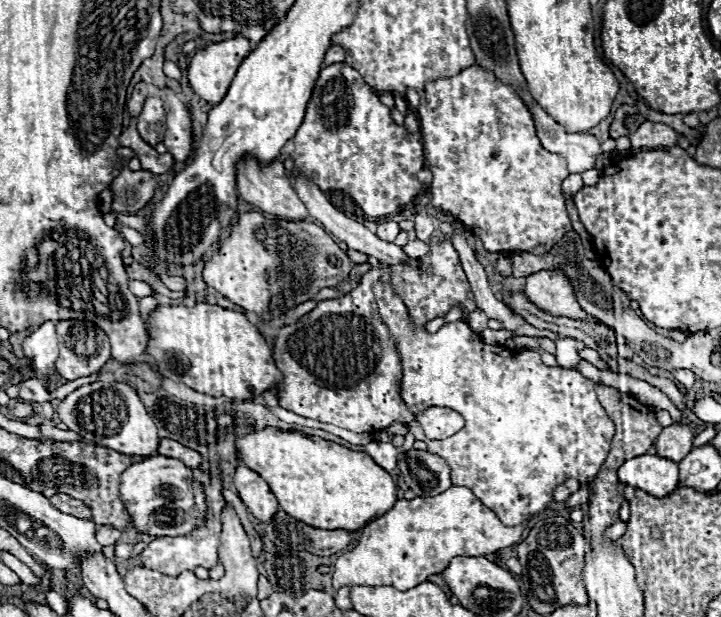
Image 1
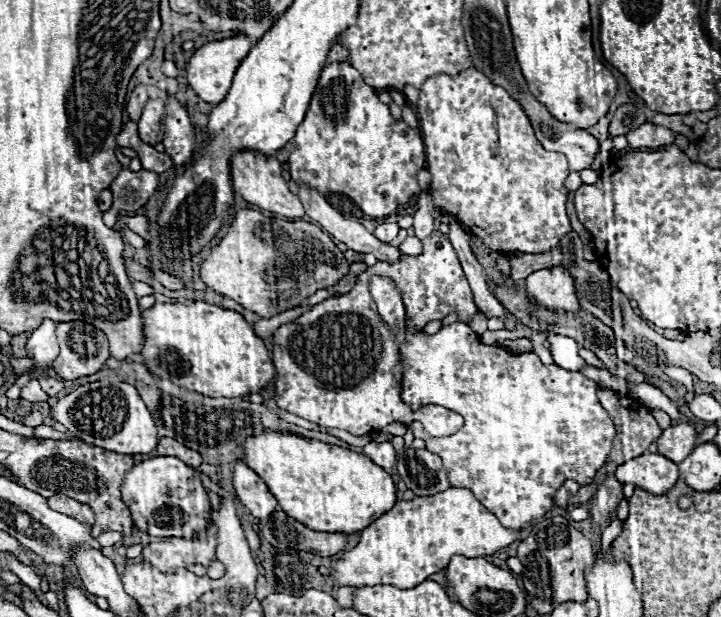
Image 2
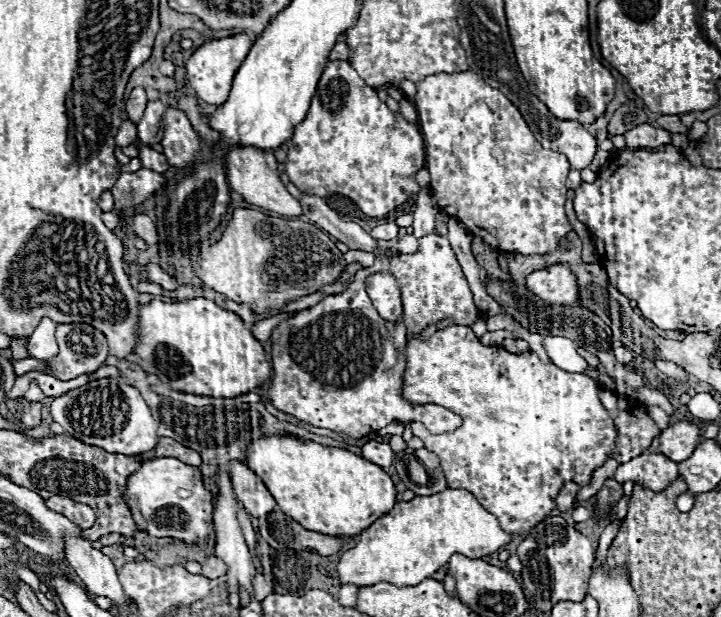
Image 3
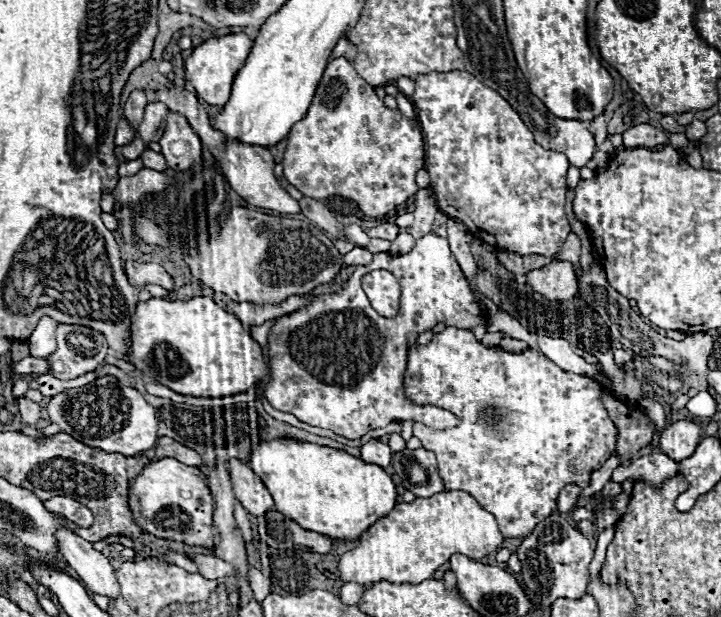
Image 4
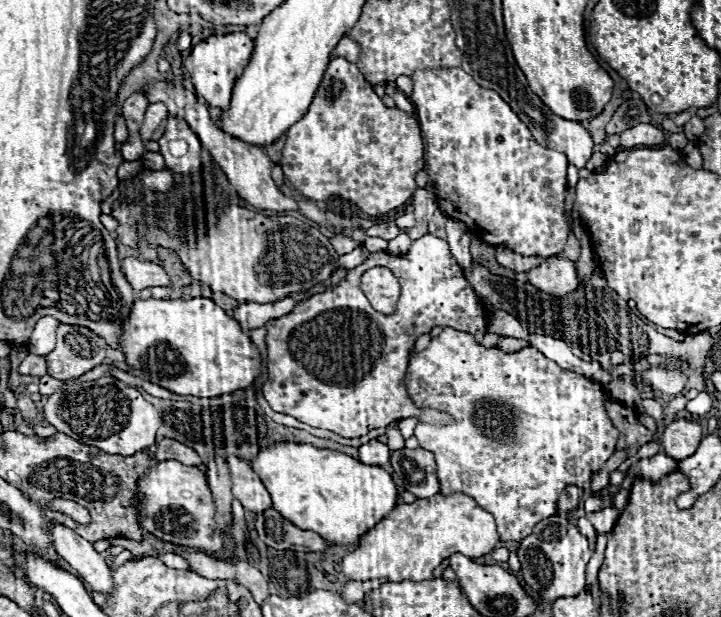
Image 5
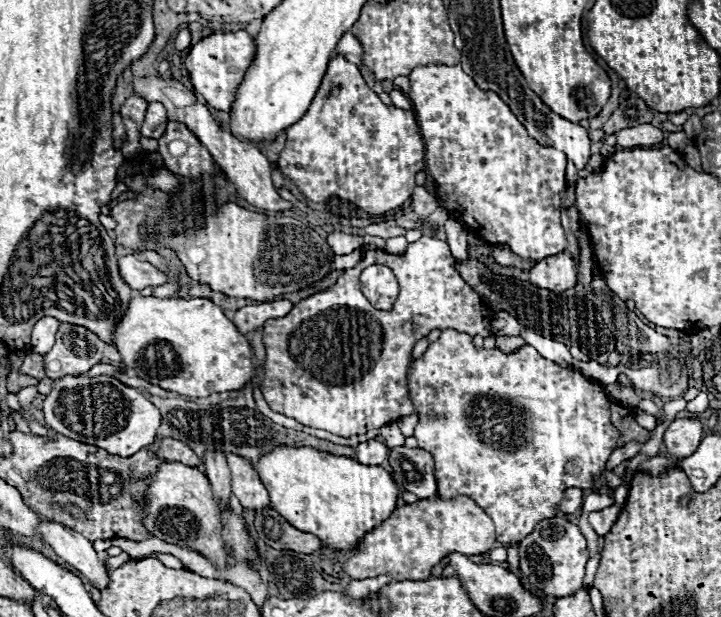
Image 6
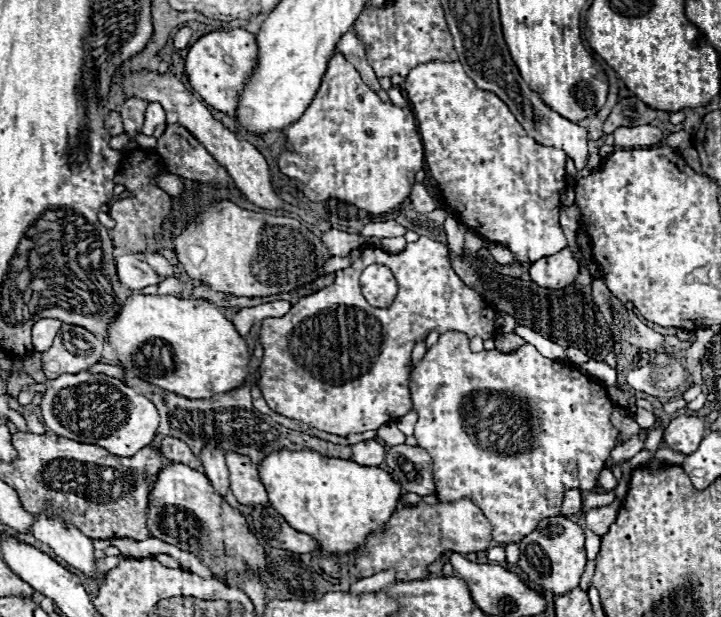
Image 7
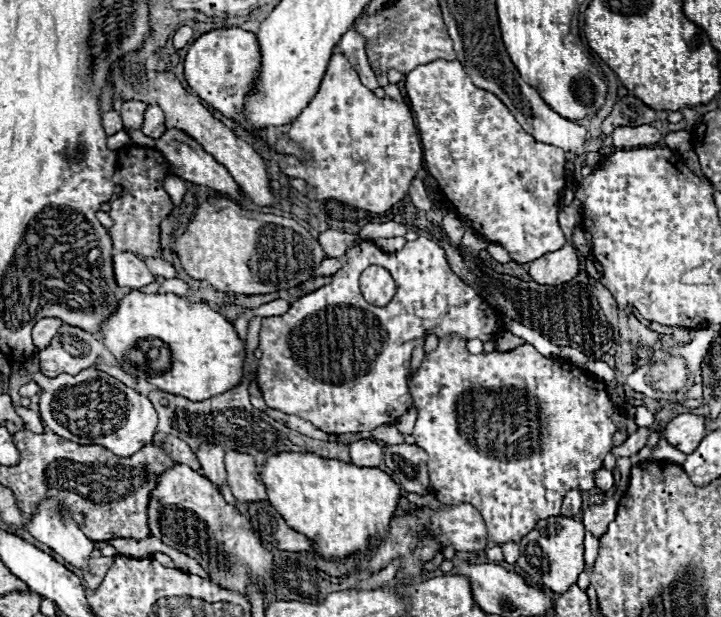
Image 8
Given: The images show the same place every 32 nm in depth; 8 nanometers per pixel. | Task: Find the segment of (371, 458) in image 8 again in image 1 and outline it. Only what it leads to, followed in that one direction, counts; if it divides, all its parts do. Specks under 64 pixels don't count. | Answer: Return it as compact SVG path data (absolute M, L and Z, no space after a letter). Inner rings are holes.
M370 442L370 444L364 446L364 452L368 452L374 458L374 462L388 472L396 468L398 454L400 454L400 450L396 446L384 444L384 442Z

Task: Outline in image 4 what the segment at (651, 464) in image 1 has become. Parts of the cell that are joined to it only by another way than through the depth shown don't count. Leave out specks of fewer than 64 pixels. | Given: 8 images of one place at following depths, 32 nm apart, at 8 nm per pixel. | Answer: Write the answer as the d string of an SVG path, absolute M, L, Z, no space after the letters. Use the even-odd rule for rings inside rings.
M656 452L656 454L650 454L650 456L636 458L628 466L616 468L616 472L612 474L612 480L622 484L624 480L632 478L632 480L638 480L638 482L646 482L652 488L660 488L666 480L674 478L676 474L678 474L678 462Z

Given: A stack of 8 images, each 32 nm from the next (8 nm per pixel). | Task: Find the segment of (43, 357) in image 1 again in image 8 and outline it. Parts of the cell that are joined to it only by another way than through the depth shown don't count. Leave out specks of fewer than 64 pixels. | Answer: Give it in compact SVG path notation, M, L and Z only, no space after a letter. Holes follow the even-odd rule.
M42 318L34 324L32 328L32 338L34 338L34 344L38 350L44 350L48 348L48 344L52 342L52 336L56 336L58 328L62 326L62 320L58 318Z

